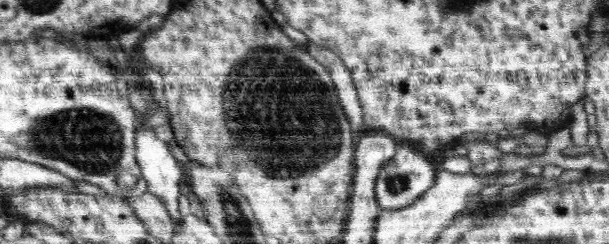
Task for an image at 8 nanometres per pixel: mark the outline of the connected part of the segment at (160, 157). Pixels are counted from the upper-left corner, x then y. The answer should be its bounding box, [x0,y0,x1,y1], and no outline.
[136,126,185,226]

